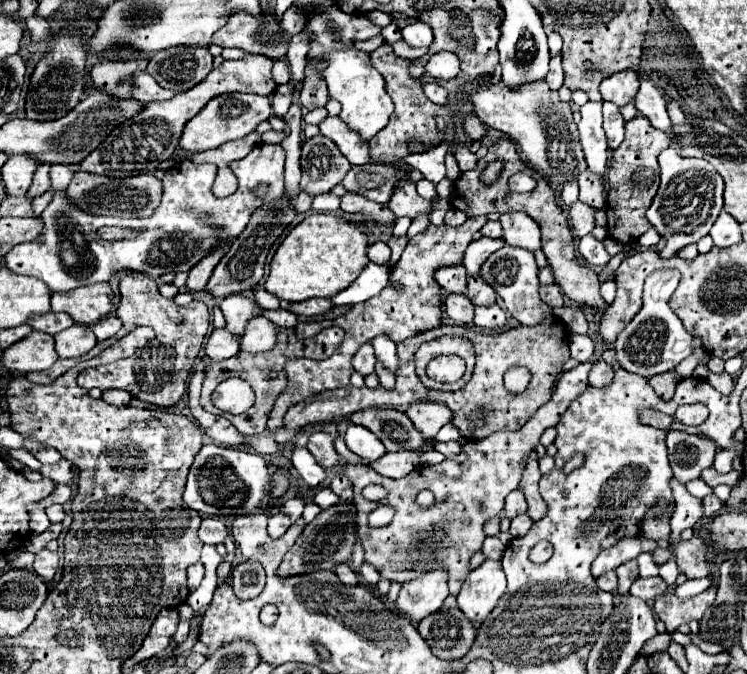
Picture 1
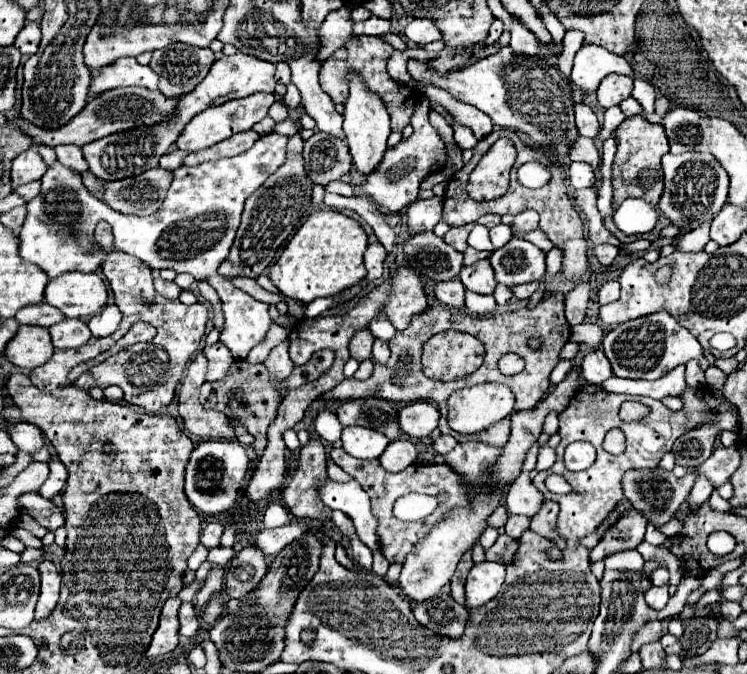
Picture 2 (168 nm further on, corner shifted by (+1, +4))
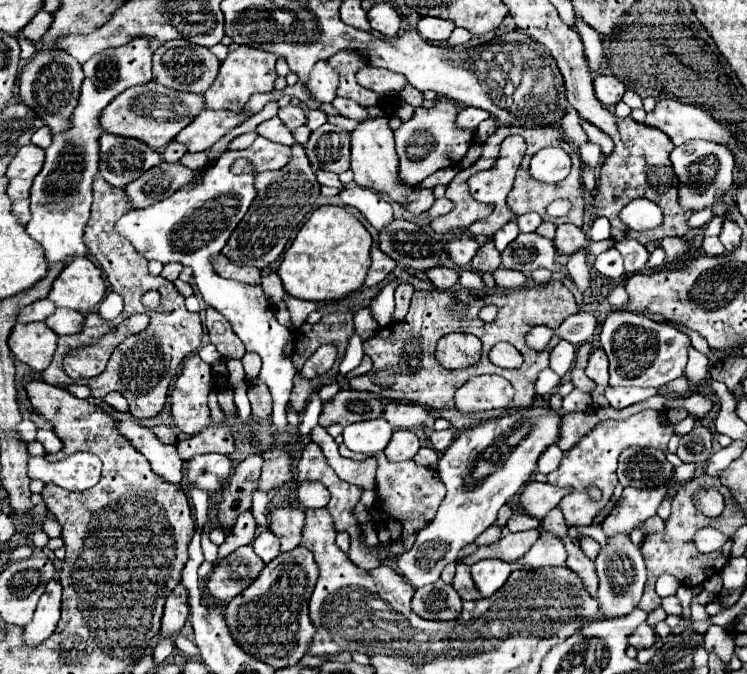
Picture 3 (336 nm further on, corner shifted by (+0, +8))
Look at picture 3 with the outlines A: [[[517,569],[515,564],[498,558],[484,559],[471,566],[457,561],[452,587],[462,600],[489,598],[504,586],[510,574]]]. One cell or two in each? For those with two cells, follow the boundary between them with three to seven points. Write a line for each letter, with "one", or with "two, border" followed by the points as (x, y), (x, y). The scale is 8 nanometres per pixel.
A: two, border (471, 566), (471, 578), (483, 597)

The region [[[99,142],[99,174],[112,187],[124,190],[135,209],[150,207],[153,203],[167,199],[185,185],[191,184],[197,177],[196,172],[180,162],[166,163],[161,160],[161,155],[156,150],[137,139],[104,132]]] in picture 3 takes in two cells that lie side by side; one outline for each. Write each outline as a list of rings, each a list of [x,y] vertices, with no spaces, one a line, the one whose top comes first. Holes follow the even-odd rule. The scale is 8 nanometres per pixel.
[[[104,132],[99,142],[99,174],[117,189],[123,190],[161,163],[161,155],[137,139]]]
[[[161,160],[159,165],[143,173],[123,190],[135,209],[142,209],[167,199],[185,185],[191,184],[196,177],[196,172],[180,162],[166,163]]]

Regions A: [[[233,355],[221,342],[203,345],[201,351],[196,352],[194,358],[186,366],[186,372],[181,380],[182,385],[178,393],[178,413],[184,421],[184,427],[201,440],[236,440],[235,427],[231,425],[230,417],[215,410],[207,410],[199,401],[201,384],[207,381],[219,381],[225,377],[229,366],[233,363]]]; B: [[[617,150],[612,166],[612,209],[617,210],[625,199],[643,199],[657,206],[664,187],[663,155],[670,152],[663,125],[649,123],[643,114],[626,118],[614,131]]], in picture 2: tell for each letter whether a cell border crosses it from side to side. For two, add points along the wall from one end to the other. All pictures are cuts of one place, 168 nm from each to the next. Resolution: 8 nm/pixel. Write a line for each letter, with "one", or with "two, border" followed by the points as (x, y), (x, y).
A: two, border (202, 351), (207, 360), (206, 379)
B: one

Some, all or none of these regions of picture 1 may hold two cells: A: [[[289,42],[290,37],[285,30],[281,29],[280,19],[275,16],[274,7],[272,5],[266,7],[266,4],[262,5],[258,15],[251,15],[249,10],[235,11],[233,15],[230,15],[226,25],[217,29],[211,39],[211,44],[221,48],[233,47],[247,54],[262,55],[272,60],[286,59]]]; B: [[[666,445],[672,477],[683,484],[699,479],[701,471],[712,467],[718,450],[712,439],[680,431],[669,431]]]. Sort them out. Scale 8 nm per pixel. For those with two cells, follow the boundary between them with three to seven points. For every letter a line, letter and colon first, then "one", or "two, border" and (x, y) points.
A: one
B: one

